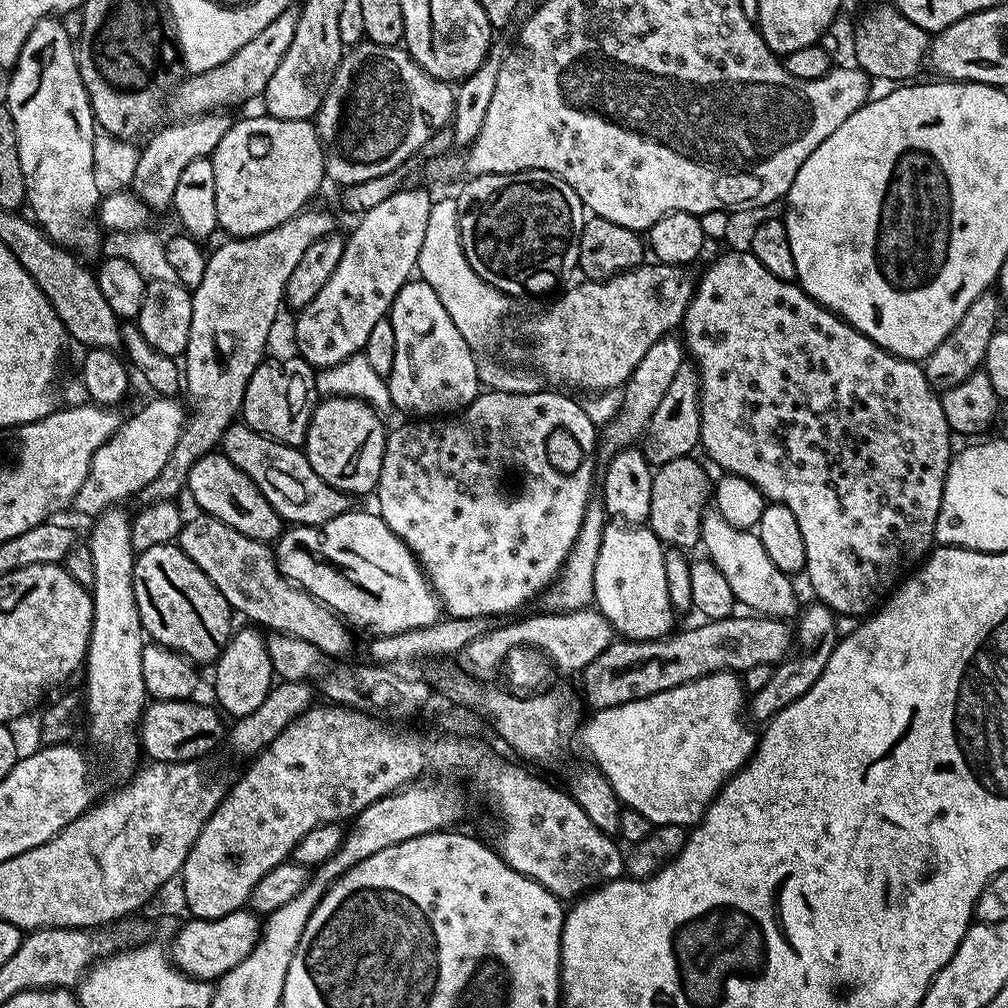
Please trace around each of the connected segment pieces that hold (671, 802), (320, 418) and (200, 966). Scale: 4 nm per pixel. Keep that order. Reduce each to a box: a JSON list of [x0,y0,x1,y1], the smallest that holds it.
[[578,672,758,828],[302,396,388,497],[170,910,261,982]]

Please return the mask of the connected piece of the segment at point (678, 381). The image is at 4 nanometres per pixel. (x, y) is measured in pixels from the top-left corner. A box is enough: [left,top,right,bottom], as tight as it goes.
[642,362,700,466]

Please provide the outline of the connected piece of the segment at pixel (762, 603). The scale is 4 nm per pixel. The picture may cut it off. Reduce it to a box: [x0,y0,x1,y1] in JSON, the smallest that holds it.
[700,510,796,621]

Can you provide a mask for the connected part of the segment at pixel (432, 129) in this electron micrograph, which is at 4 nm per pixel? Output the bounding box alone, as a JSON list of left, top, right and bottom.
[314,42,455,186]

